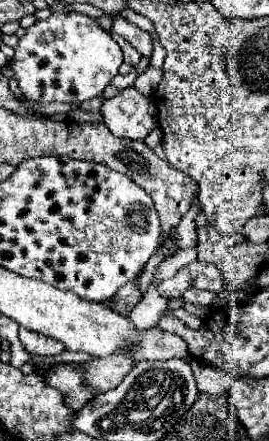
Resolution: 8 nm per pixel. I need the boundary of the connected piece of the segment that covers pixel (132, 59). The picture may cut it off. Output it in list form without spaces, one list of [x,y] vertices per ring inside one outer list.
[[[110,30],[108,34],[112,34],[112,38],[120,44],[120,48],[122,48],[122,52],[124,52],[124,62],[128,62],[128,64],[132,64],[132,66],[136,66],[138,62],[140,62],[140,54],[124,40],[124,38],[120,38],[114,30]]]

